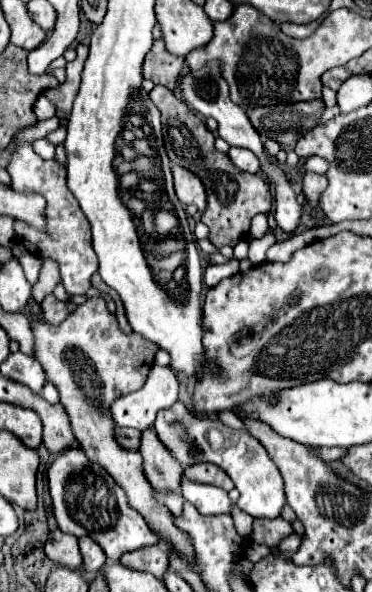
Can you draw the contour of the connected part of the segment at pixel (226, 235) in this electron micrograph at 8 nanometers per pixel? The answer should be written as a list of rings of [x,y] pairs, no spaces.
[[[157,85],[149,93],[155,107],[161,111],[161,131],[165,141],[165,151],[171,163],[177,163],[191,173],[201,177],[207,191],[207,207],[201,213],[201,221],[209,227],[209,241],[215,247],[231,245],[235,247],[241,239],[249,235],[251,219],[257,213],[265,213],[273,207],[273,195],[269,185],[265,185],[261,175],[243,175],[227,157],[215,149],[215,135],[205,127],[201,117],[193,113],[173,91]]]

